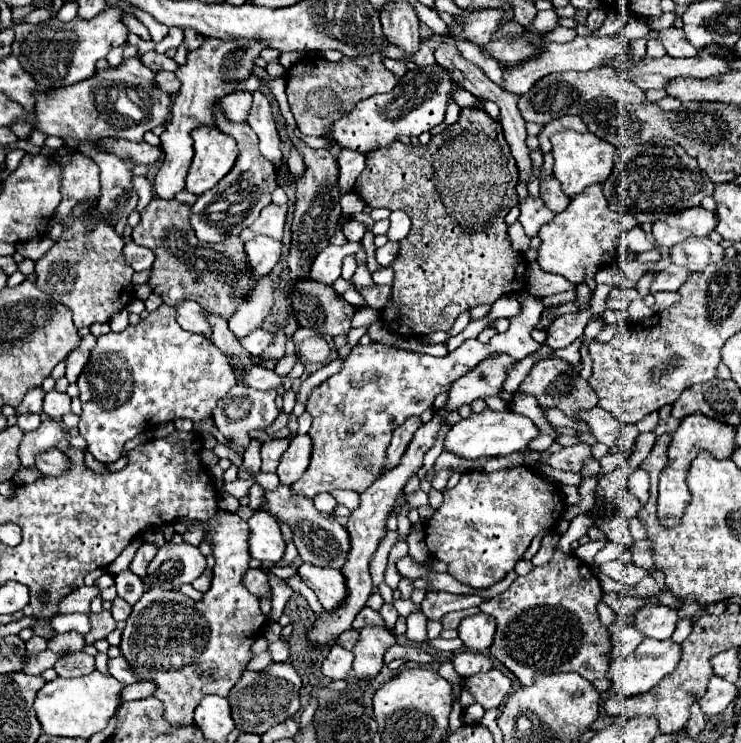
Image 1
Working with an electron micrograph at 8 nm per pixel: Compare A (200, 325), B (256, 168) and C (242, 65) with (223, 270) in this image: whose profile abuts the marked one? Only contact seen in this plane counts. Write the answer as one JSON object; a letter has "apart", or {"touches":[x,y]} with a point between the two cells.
{"A":{"touches":[192,300]},"B":{"touches":[205,240]},"C":{"touches":[166,199]}}

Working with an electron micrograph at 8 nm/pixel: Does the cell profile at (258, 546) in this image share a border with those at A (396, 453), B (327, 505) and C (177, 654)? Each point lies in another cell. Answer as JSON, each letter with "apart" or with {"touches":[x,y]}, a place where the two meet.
{"A":"apart","B":"apart","C":{"touches":[247,540]}}

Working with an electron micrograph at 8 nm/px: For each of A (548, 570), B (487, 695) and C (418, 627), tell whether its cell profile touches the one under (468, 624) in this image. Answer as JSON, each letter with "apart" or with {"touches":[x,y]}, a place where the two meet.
{"A":{"touches":[495,628]},"B":"apart","C":"apart"}

